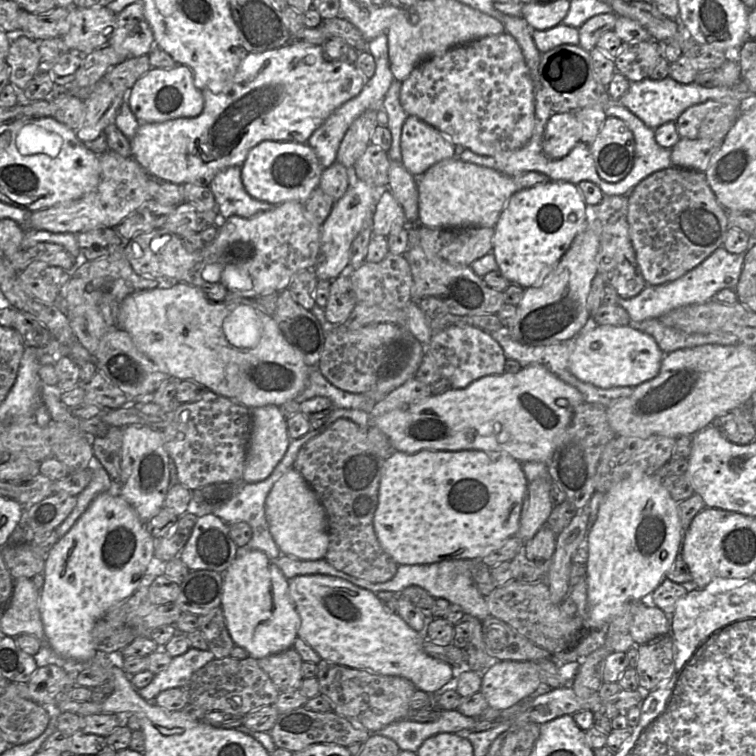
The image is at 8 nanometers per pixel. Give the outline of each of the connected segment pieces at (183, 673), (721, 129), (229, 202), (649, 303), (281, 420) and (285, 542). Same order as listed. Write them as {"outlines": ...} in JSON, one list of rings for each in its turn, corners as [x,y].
{"outlines":[[[[190,647],[184,654],[171,658],[169,666],[155,674],[152,681],[138,693],[143,699],[153,702],[162,691],[181,688],[197,670],[213,659],[211,651]]],[[[726,97],[690,106],[675,121],[680,138],[723,141],[742,114],[741,102]]],[[[239,166],[217,173],[209,184],[209,189],[214,196],[221,220],[231,216],[250,218],[277,206],[256,200],[247,193]]],[[[720,246],[699,265],[678,279],[660,285],[646,285],[638,295],[632,298],[618,297],[617,304],[628,312],[631,322],[642,322],[651,318],[660,319],[671,310],[684,305],[705,303],[714,299],[716,293],[724,288],[736,289],[744,258],[745,254],[730,253]]],[[[265,405],[250,410],[252,430],[242,475],[245,484],[268,478],[285,455],[291,440],[287,419],[279,406]]],[[[291,468],[272,486],[265,502],[265,516],[270,534],[281,555],[300,560],[322,560],[329,546],[325,509],[302,475]]]]}

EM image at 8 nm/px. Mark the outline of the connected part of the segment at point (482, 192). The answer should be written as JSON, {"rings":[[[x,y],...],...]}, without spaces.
{"rings":[[[457,158],[443,160],[417,178],[418,223],[433,229],[494,228],[513,194],[549,181],[547,175],[535,171],[506,174]]]}

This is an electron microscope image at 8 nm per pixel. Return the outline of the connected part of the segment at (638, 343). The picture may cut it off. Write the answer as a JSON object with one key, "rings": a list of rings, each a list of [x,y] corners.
{"rings":[[[588,325],[574,337],[568,367],[576,378],[599,388],[636,387],[658,375],[664,355],[651,335],[630,325]]]}

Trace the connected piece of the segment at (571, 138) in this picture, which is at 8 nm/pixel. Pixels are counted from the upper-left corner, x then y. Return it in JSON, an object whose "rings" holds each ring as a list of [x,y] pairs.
{"rings":[[[555,112],[548,120],[543,137],[543,150],[551,159],[561,159],[581,139],[581,126],[574,112]]]}

